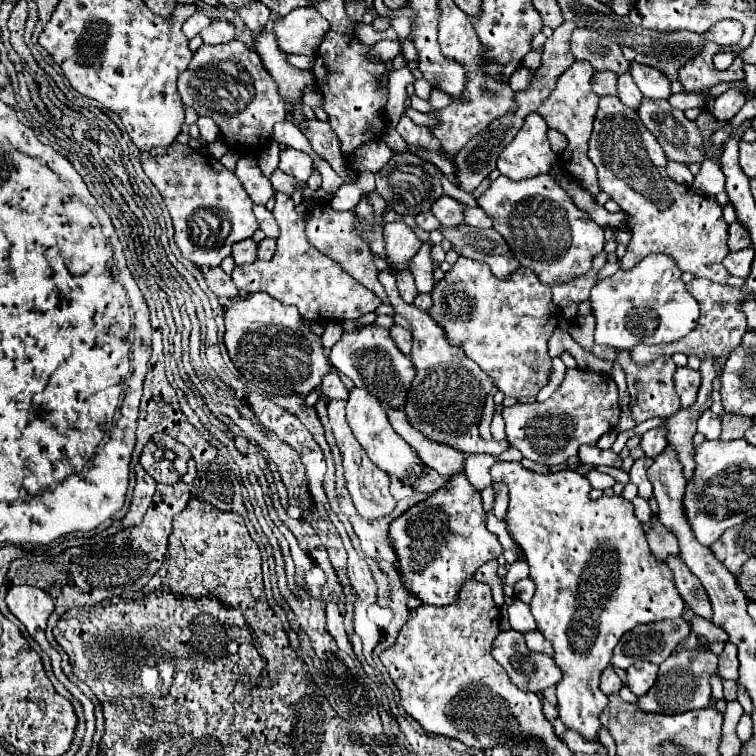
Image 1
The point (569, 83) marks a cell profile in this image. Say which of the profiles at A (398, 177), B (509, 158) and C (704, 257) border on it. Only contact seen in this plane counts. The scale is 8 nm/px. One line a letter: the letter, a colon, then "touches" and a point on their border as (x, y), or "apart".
A: apart
B: touches (543, 118)
C: touches (588, 146)

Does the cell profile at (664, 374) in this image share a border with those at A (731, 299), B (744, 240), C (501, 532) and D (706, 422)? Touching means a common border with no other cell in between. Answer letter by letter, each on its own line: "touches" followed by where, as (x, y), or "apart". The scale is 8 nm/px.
A: touches (649, 363)
B: apart
C: apart
D: apart

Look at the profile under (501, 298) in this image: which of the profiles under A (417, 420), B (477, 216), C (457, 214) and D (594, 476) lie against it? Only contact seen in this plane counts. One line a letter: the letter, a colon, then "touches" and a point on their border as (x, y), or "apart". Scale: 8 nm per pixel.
A: touches (462, 349)
B: apart
C: apart
D: apart

